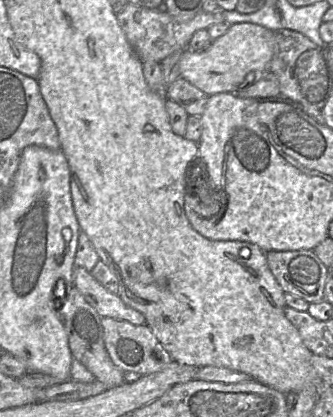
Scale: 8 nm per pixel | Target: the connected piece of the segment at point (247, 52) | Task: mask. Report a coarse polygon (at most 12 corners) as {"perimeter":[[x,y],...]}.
{"perimeter":[[235,23],[204,51],[183,51],[180,77],[208,96],[269,71],[274,32]]}

